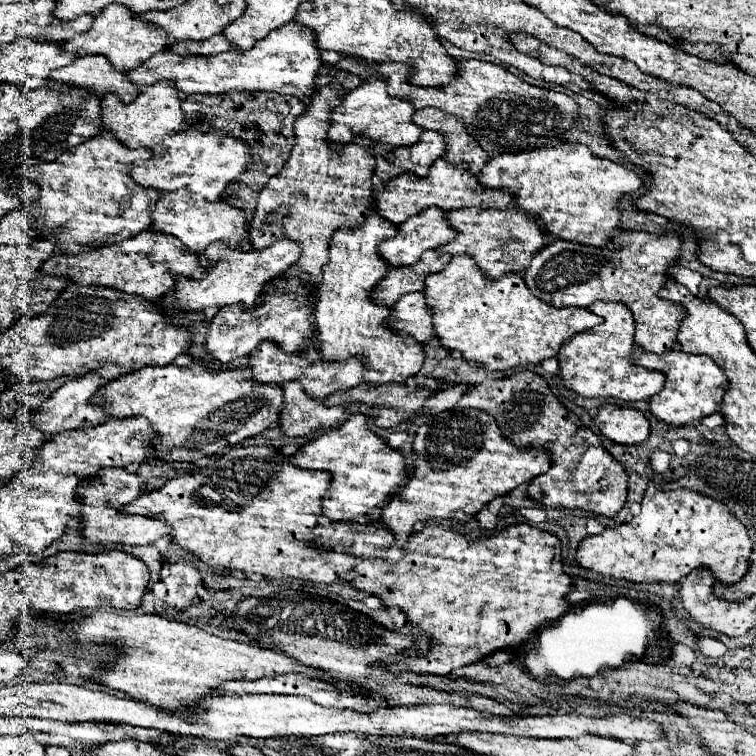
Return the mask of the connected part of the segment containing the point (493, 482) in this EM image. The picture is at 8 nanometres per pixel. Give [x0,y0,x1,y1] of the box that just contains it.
[383,409,551,545]

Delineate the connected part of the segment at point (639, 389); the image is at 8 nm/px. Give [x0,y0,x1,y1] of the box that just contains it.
[557,301,665,403]

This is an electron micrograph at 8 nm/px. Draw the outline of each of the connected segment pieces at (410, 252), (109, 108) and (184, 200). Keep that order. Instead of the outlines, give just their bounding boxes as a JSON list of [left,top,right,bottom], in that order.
[[379,209,457,265],[103,81,185,157],[153,189,249,253]]

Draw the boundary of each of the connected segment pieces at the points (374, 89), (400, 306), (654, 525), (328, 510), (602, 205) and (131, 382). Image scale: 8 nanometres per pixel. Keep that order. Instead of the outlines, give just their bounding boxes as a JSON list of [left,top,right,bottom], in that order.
[[327,77,425,147],[389,293,433,343],[575,481,753,583],[291,413,409,521],[479,143,643,247],[95,361,281,447]]

